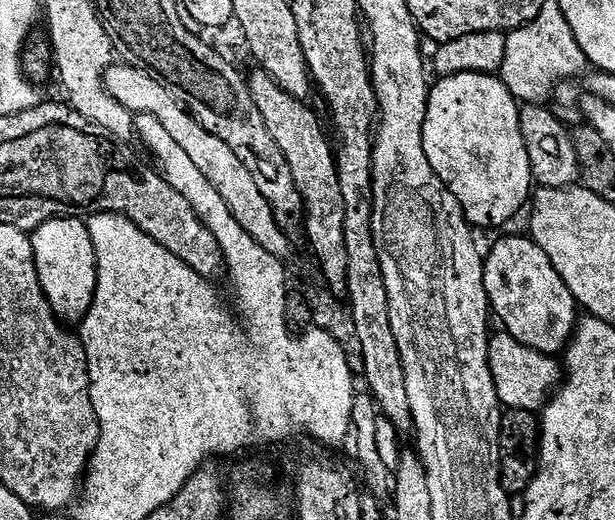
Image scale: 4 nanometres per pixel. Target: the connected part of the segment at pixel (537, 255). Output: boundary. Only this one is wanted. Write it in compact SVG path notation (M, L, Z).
M529 235L524 237L505 237L502 241L497 241L493 245L493 250L487 253L484 258L485 262L485 286L487 287L487 295L489 296L489 307L494 318L497 317L502 321L504 332L511 334L513 338L519 343L523 343L527 347L531 347L535 351L540 353L548 353L550 355L561 355L564 354L568 344L573 339L573 331L577 328L579 320L579 306L571 291L568 290L567 284L564 283L563 279L560 278L559 273L555 267L552 266L551 261L547 257L547 254L541 247L539 247L533 238Z

